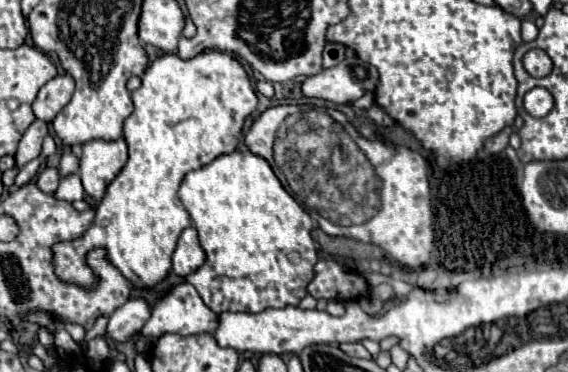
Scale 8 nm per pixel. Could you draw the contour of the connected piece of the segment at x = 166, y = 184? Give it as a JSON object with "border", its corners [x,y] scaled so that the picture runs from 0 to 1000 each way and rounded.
{"border":[[[357,140],[336,161],[319,161],[312,145],[294,145],[262,172],[252,199],[252,226],[234,247],[234,306],[220,323],[217,366],[227,392],[227,430],[217,457],[199,478],[188,500],[181,538],[171,554],[171,575],[164,602],[150,618],[150,629],[136,645],[97,651],[90,661],[93,677],[93,720],[100,747],[111,763],[132,763],[150,780],[164,780],[171,769],[171,742],[153,710],[153,677],[164,667],[188,672],[188,699],[231,758],[241,780],[269,780],[283,753],[301,731],[301,683],[308,656],[326,613],[336,608],[336,581],[322,559],[312,511],[329,462],[347,457],[368,435],[375,435],[389,414],[403,414],[417,398],[421,355],[428,349],[431,323],[452,290],[452,253],[445,226],[428,188],[428,177],[386,140]]]}

